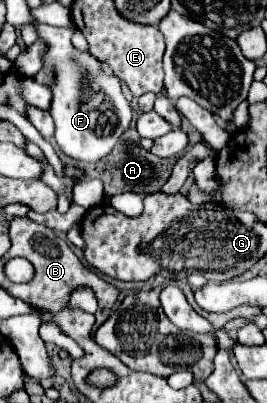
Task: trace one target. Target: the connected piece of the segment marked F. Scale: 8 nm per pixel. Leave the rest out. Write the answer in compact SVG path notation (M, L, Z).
M37 25L37 29L39 37L49 45L45 65L55 71L55 87L51 87L51 117L55 119L57 145L65 155L83 163L107 159L131 121L131 107L121 93L121 81L105 75L93 55L79 53L71 45L71 35L75 29L51 25Z

